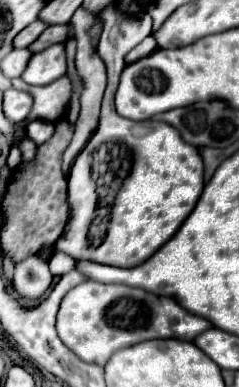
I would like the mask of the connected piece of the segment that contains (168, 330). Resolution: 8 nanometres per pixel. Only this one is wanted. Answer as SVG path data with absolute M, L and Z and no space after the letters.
M85 280L63 298L57 314L59 338L81 360L105 366L111 354L119 348L133 346L153 338L177 338L191 342L197 334L211 328L205 318L199 318L181 308L173 298L155 296L141 288L125 284L101 284Z

